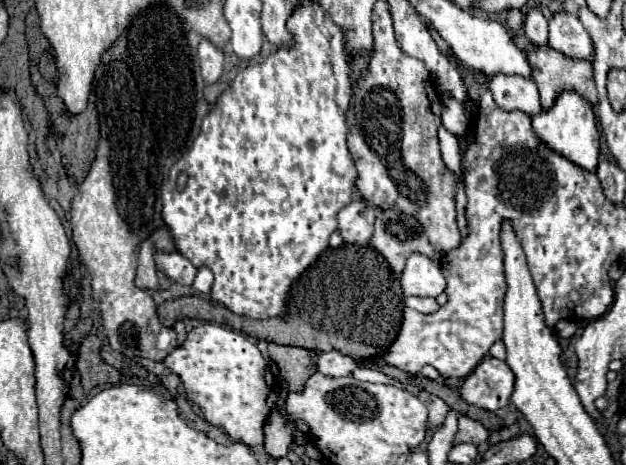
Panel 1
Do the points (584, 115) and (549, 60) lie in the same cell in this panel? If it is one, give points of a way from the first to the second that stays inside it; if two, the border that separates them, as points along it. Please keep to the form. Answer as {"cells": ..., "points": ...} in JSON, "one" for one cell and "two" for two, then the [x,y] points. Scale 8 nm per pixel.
{"cells":"two","points":[[543,110],[547,111],[550,109],[554,105],[556,97],[565,90],[577,91],[584,99],[587,99],[596,107]]}

